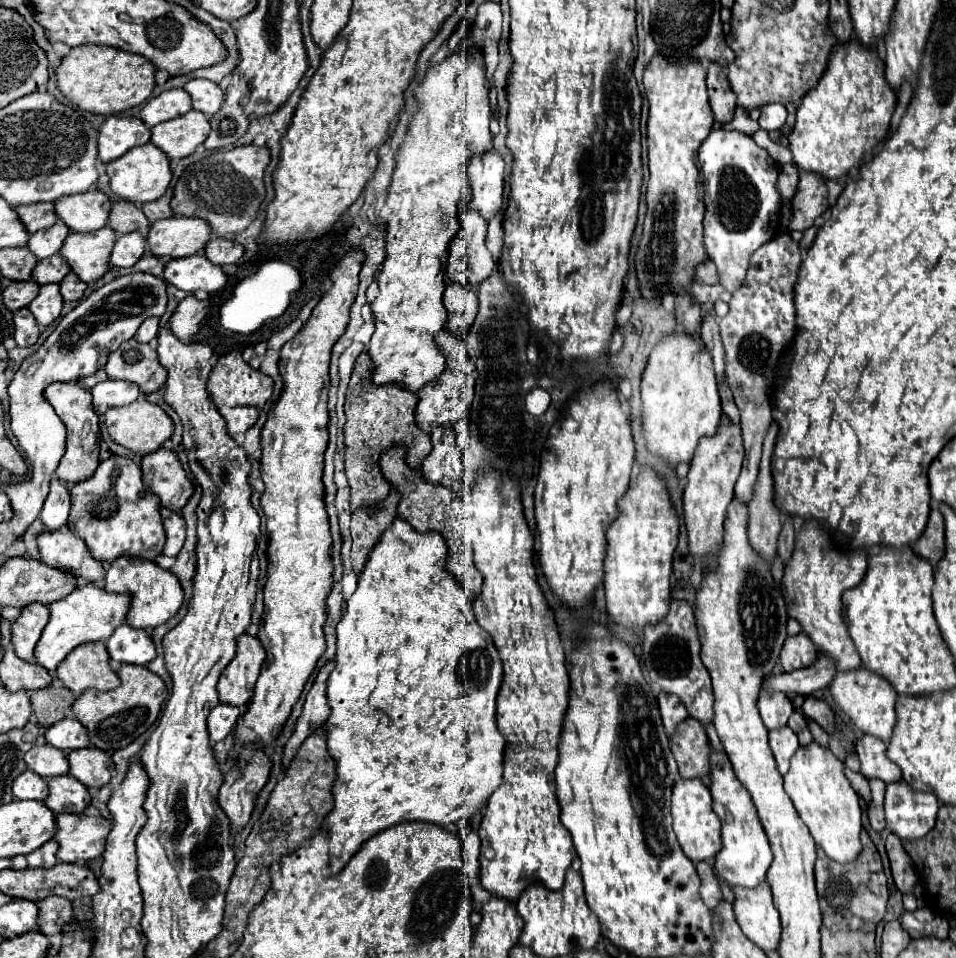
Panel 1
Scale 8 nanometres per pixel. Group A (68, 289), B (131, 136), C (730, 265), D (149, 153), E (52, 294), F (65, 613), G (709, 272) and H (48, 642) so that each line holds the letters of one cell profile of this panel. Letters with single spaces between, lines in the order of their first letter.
A
B
C
D
E
F H
G

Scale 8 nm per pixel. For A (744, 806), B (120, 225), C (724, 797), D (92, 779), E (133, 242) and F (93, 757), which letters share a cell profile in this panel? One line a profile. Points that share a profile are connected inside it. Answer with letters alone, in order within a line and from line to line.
A C
B
D F
E

